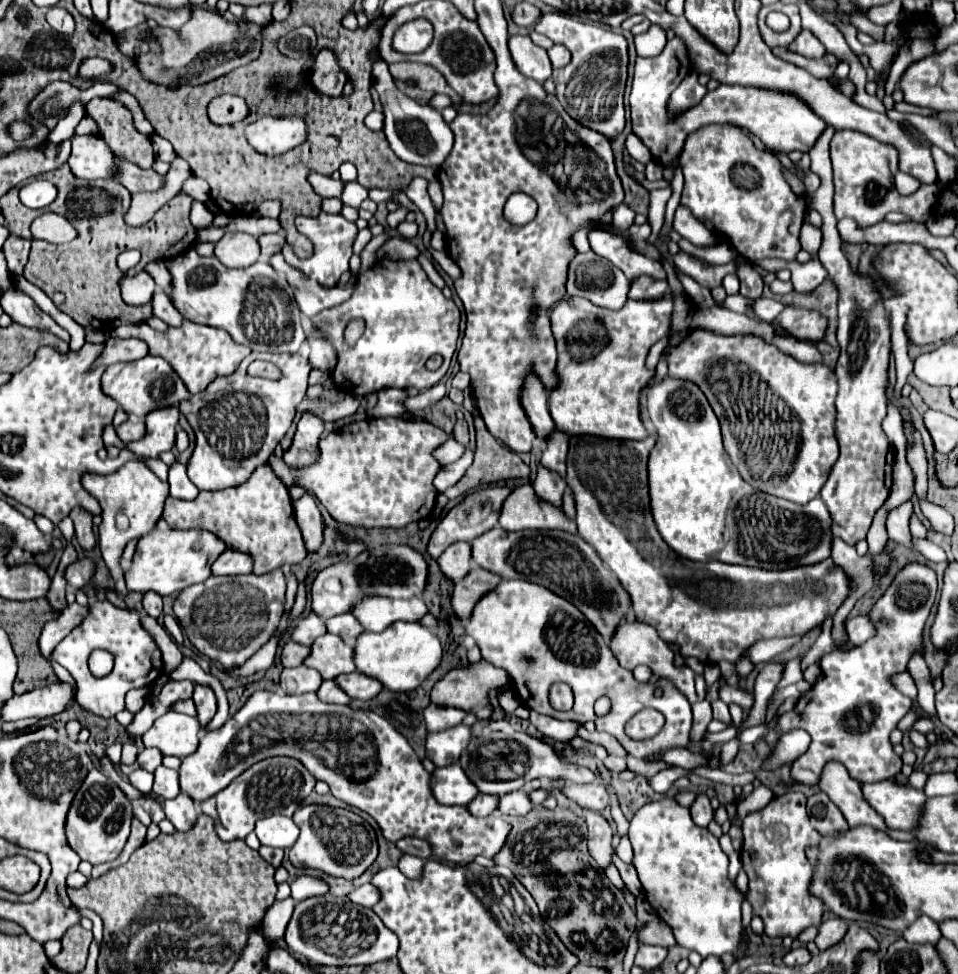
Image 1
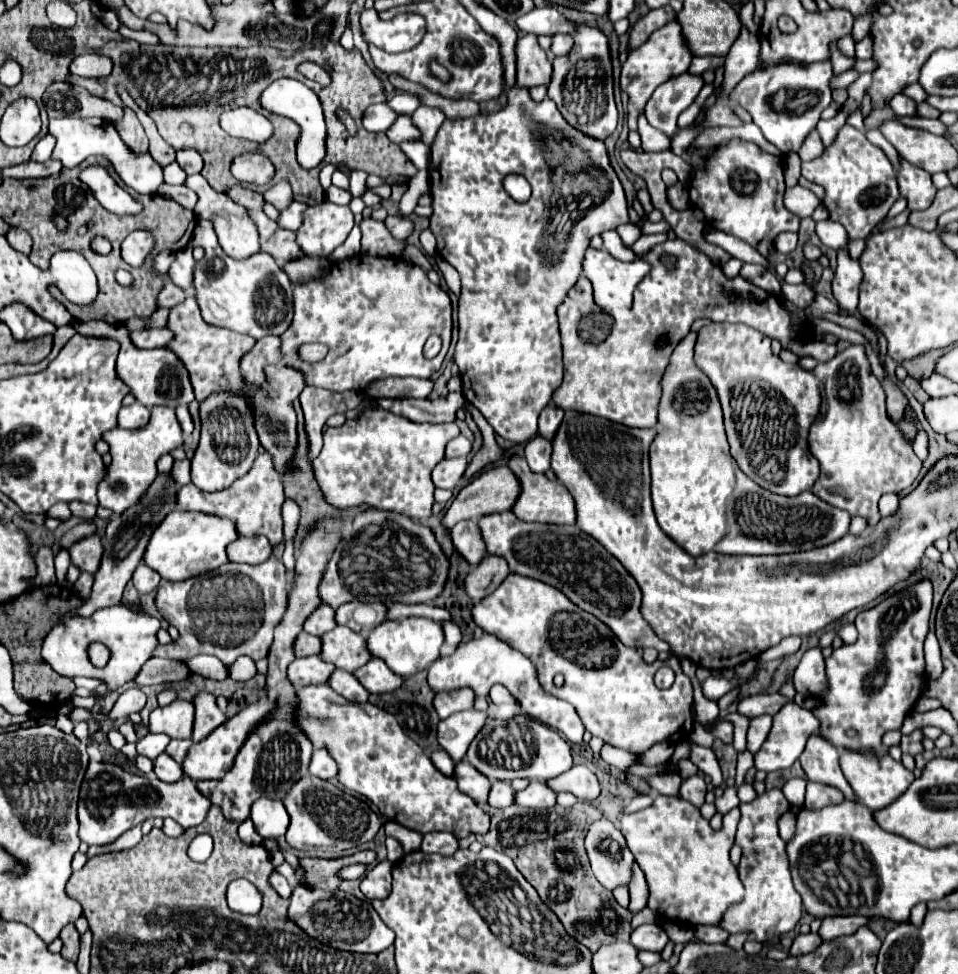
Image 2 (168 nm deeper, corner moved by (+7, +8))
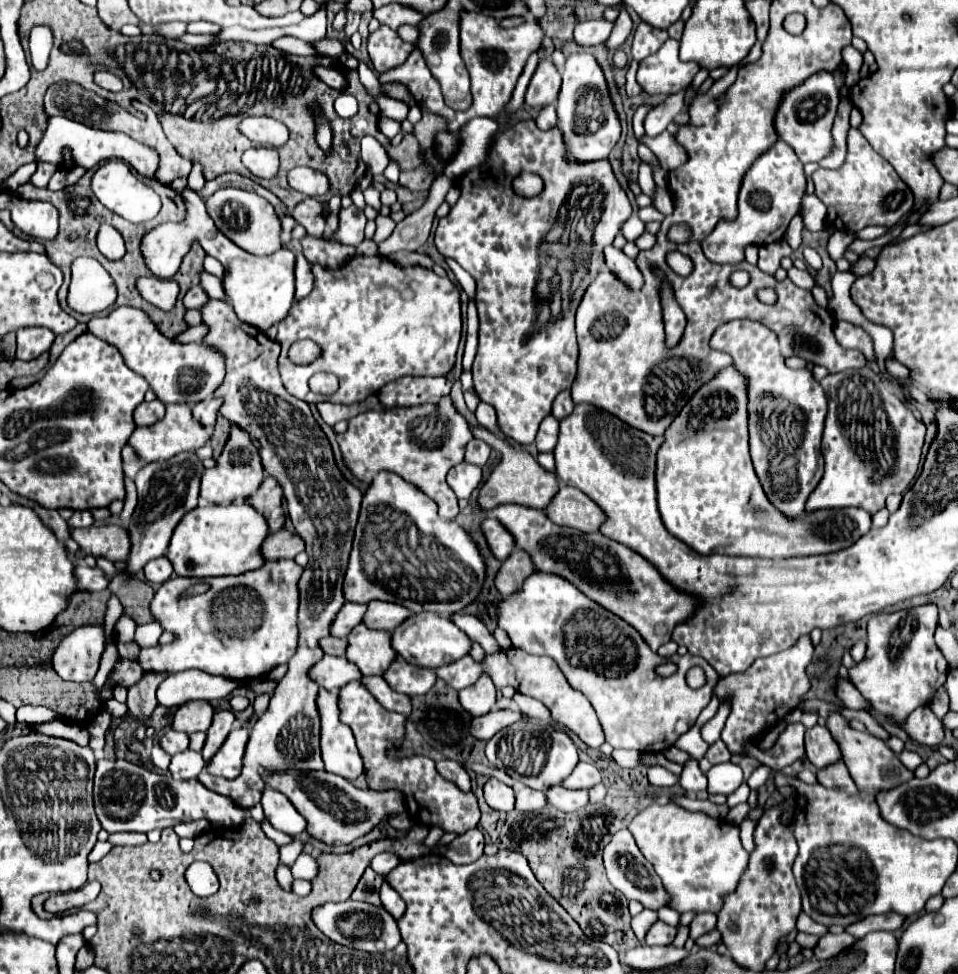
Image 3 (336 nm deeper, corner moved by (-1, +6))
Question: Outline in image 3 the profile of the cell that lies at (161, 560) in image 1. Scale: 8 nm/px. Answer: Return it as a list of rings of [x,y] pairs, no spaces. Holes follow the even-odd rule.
[[[231,502],[227,506],[225,504],[197,506],[191,512],[187,512],[187,516],[183,516],[181,524],[175,528],[165,556],[173,564],[175,574],[185,578],[241,574],[263,564],[259,548],[267,534],[269,530],[265,518],[259,512],[255,512],[249,504]]]

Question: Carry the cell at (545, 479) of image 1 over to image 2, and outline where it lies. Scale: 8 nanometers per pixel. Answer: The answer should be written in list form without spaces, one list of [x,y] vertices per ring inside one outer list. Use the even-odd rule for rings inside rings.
[[[541,434],[531,438],[525,446],[525,458],[533,472],[545,474],[545,470],[549,470],[551,464],[551,440],[543,438]]]

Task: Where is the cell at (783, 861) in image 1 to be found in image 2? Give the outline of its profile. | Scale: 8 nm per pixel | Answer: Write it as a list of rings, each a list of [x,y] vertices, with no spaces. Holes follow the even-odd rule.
[[[779,788],[767,790],[751,804],[741,804],[741,822],[735,842],[743,848],[739,876],[745,886],[745,896],[741,902],[727,908],[727,914],[723,914],[723,922],[719,922],[719,928],[727,930],[729,934],[749,932],[757,942],[767,942],[775,936],[791,932],[801,918],[803,904],[793,888],[785,842],[781,840],[777,830],[779,816],[789,808],[791,806]]]

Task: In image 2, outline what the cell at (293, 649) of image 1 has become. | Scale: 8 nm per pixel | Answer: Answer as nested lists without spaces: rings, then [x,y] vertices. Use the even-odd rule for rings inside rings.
[[[301,632],[295,640],[295,656],[303,658],[303,656],[311,656],[311,654],[321,654],[321,638]]]

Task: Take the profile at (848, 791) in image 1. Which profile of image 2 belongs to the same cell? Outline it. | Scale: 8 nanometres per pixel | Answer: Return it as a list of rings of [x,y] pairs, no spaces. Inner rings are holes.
[[[811,734],[807,746],[799,758],[805,774],[813,782],[831,784],[839,788],[845,798],[855,798],[851,786],[847,784],[841,768],[839,768],[839,748],[833,746],[829,740],[819,738],[819,734]]]

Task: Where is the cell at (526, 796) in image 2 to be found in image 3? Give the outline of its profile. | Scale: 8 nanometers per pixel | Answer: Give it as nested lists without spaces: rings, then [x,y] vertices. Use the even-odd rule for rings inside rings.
[[[561,784],[545,790],[545,796],[547,796],[547,804],[555,806],[561,812],[575,812],[587,806],[587,800],[589,800],[587,790],[567,790]]]

